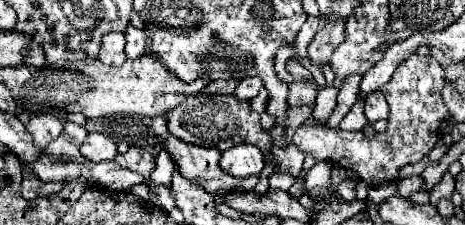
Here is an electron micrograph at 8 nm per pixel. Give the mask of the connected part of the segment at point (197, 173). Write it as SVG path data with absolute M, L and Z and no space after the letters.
M169 133L165 135L157 135L163 149L169 153L169 157L175 161L179 173L189 179L199 183L205 191L209 191L211 195L225 195L229 189L251 189L257 185L257 179L249 177L249 179L235 179L227 173L221 171L219 167L219 157L221 153L215 151L213 147L197 147L191 143L185 143Z

